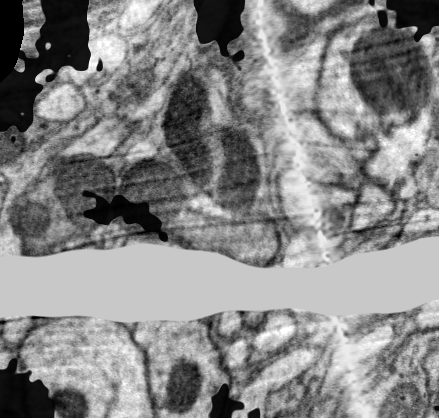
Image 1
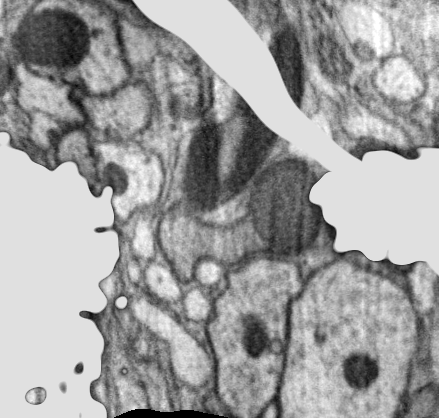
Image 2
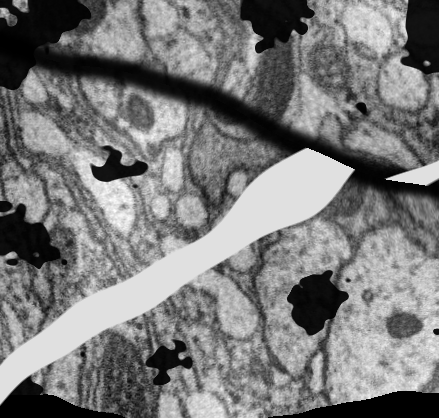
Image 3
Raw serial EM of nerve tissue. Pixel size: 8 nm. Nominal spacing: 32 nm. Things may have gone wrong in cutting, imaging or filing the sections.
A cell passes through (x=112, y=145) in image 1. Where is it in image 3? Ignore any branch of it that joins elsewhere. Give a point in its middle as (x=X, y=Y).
(x=382, y=145)

